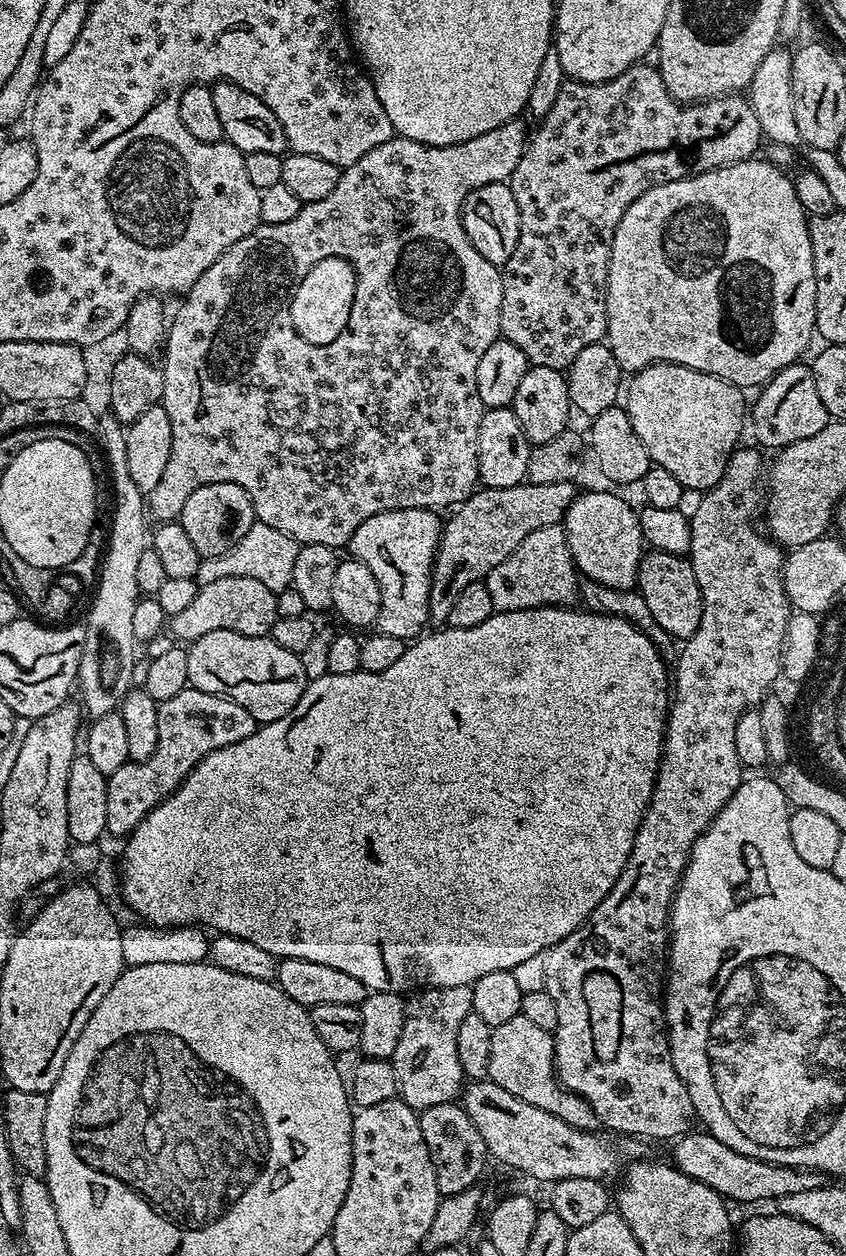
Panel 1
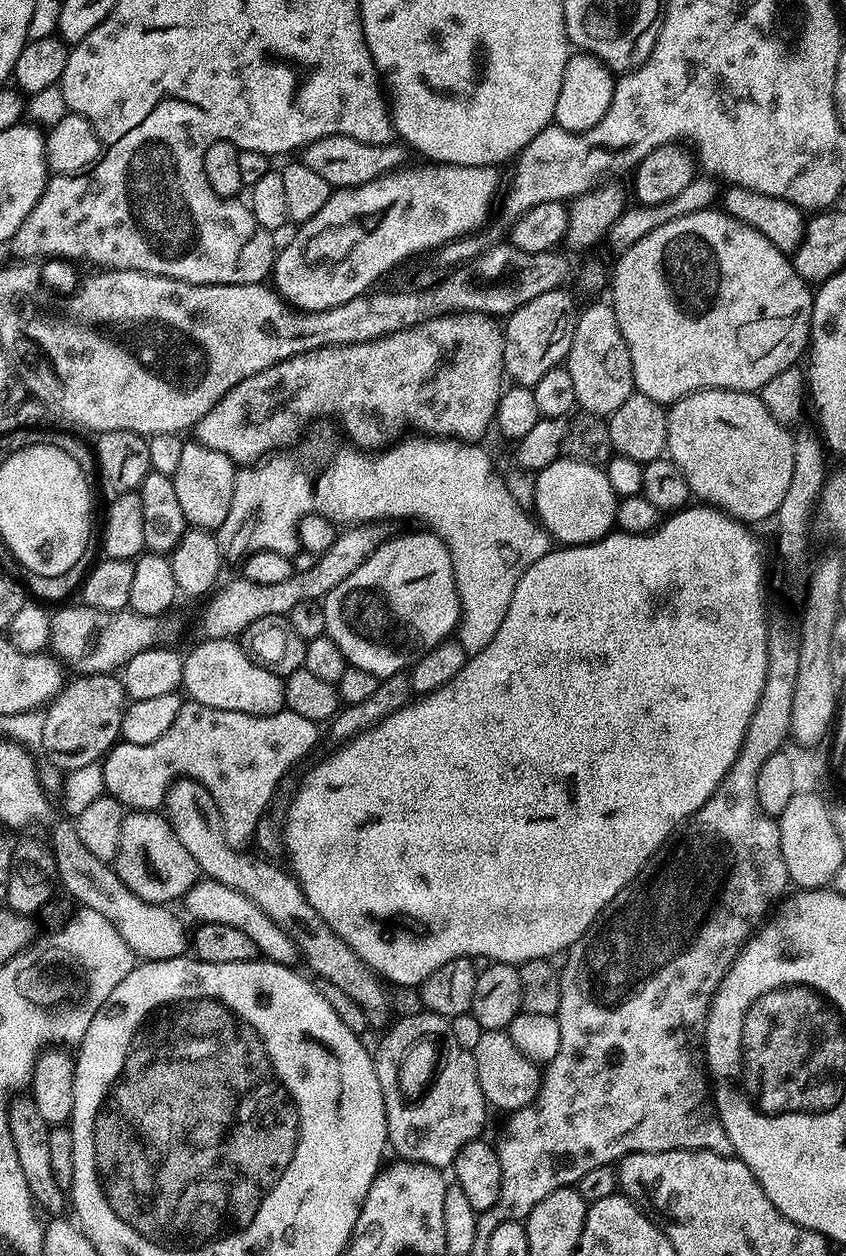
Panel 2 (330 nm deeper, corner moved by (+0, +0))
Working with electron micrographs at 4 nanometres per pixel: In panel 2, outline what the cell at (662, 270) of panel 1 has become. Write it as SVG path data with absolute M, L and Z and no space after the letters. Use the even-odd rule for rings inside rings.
M707 208L694 214L686 214L674 218L674 222L666 222L666 226L658 226L658 230L650 230L642 242L634 242L634 246L619 253L616 273L611 273L612 297L610 303L618 318L618 326L622 330L622 338L626 338L632 363L632 383L635 391L646 394L646 398L654 398L654 402L671 406L676 401L688 396L691 392L700 392L703 388L729 388L735 392L756 392L763 388L774 374L782 374L782 370L793 367L796 360L805 355L810 344L812 331L812 297L813 289L809 281L801 278L796 272L796 265L774 242L770 242L754 226L731 216L729 212Z

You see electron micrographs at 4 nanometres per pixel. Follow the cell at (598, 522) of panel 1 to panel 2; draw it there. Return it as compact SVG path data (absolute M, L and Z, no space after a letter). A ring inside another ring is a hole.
M561 458L535 473L535 515L553 541L564 546L592 544L613 531L618 497L603 467Z

